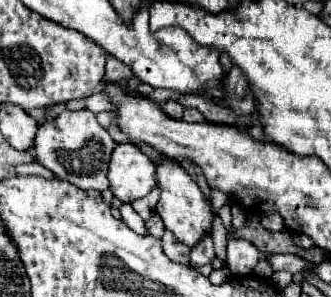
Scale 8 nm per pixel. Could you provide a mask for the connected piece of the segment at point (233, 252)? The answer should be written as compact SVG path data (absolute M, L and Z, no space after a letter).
M230 238L228 240L228 252L226 252L226 268L234 276L248 276L252 274L254 266L260 260L258 248L244 240L244 238Z

